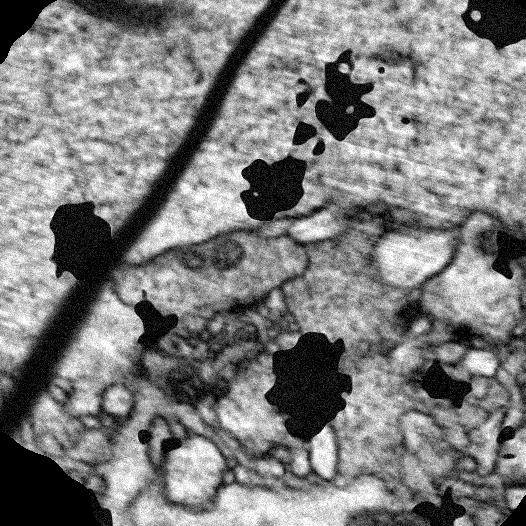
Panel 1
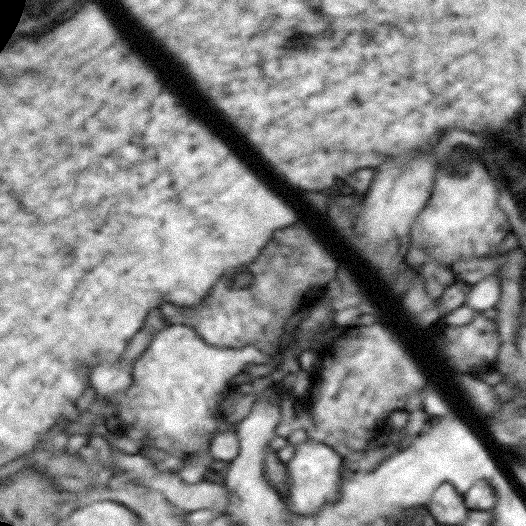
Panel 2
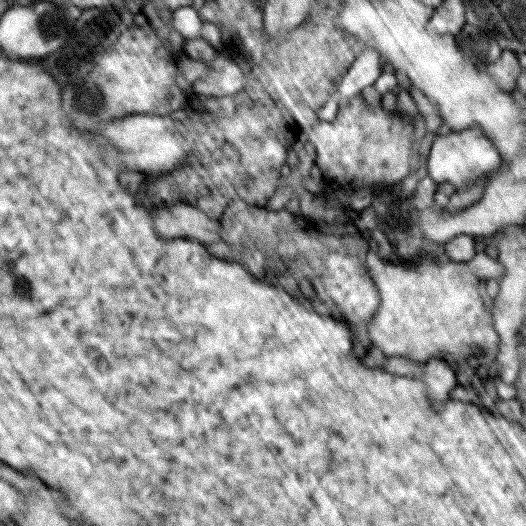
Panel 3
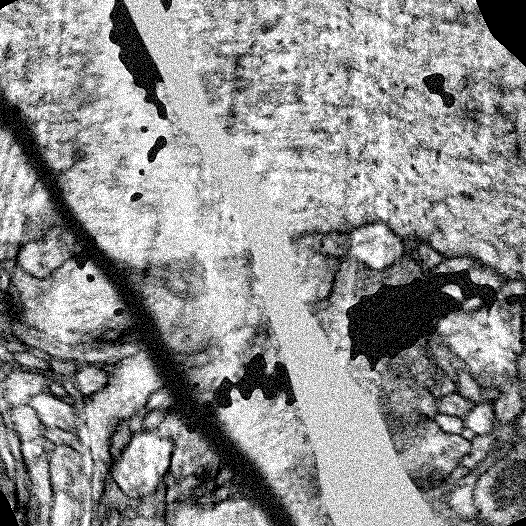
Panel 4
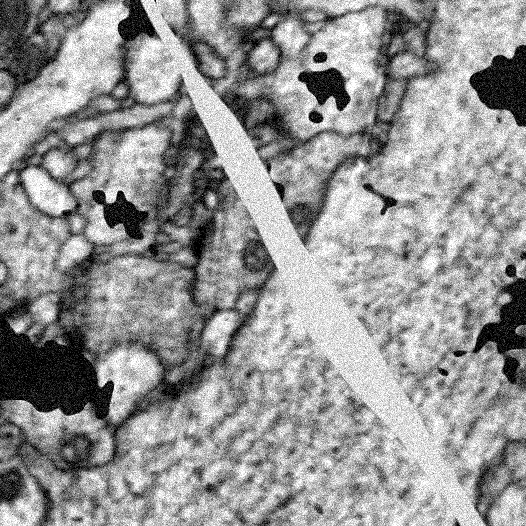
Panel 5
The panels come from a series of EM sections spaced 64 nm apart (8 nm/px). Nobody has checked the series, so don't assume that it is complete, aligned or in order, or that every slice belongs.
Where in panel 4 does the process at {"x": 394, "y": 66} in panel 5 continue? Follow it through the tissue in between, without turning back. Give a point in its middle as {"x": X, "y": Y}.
{"x": 44, "y": 255}

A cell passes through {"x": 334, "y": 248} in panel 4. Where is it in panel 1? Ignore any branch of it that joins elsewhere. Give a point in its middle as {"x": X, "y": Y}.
{"x": 272, "y": 228}

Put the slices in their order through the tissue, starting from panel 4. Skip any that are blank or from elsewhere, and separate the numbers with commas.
4, 2, 3, 1, 5

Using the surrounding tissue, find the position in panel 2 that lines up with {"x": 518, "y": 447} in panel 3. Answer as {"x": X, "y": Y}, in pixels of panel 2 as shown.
{"x": 15, "y": 438}

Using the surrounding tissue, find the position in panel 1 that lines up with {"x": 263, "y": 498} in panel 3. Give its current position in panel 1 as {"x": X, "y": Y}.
{"x": 109, "y": 119}

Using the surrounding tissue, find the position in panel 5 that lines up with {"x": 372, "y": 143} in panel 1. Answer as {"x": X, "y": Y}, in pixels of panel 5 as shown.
{"x": 231, "y": 439}

